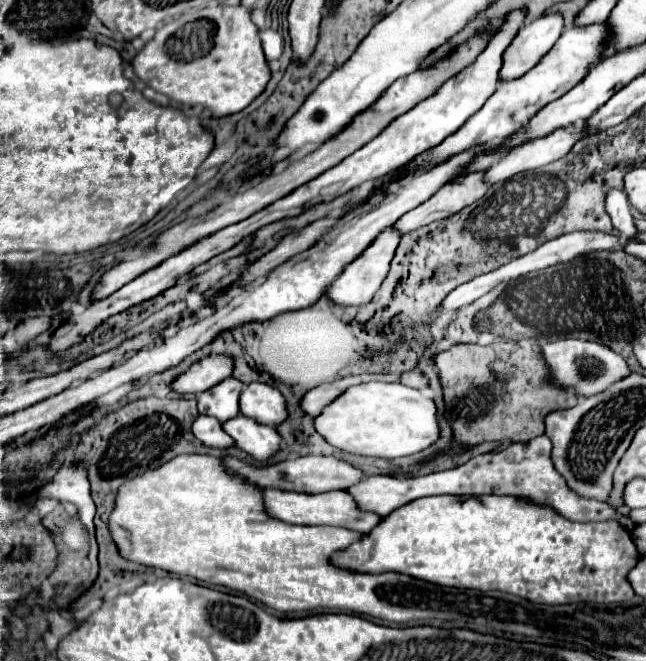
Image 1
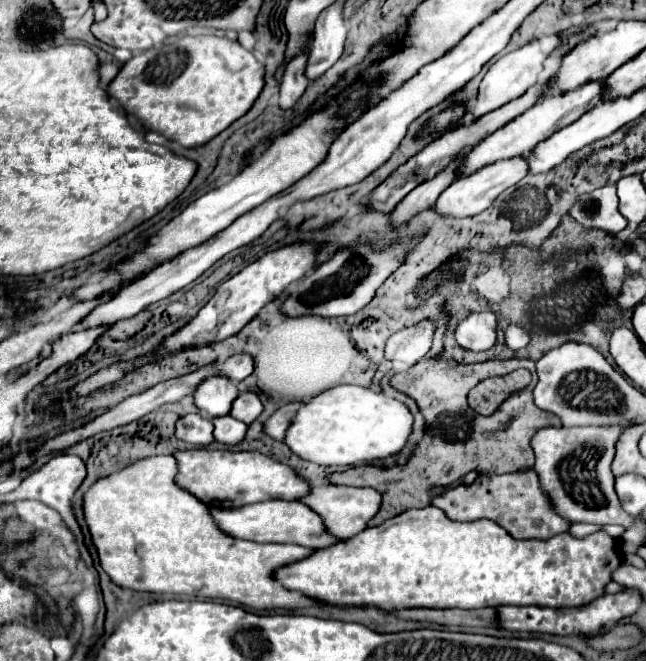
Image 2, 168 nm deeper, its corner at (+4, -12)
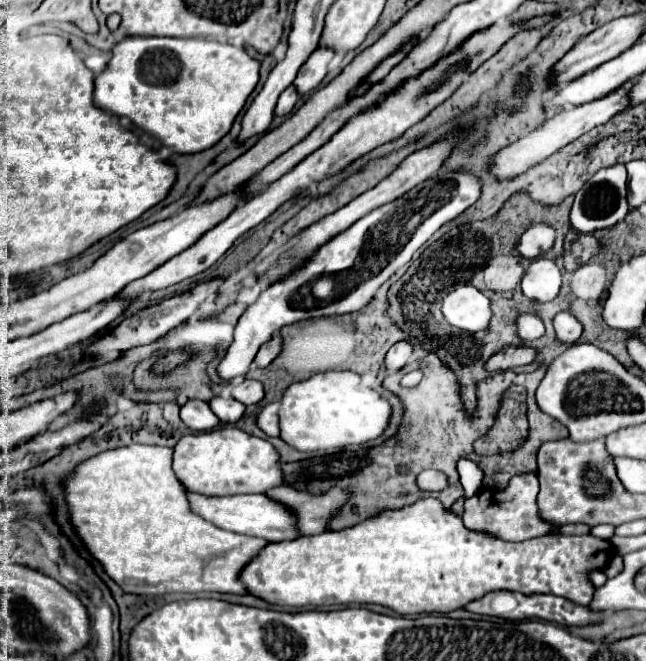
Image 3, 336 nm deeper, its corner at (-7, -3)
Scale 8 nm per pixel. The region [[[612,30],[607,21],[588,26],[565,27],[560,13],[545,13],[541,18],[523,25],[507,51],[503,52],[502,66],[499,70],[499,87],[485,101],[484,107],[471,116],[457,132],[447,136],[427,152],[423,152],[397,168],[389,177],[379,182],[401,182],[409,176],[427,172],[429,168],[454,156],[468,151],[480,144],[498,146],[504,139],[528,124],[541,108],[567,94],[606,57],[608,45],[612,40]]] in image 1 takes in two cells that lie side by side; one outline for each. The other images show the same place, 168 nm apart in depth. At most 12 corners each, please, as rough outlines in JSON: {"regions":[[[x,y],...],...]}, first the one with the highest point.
{"regions":[[[560,13],[523,25],[503,52],[499,83],[538,65],[565,30]],[[607,21],[565,27],[531,71],[499,83],[457,132],[379,182],[498,146],[606,57]]]}

